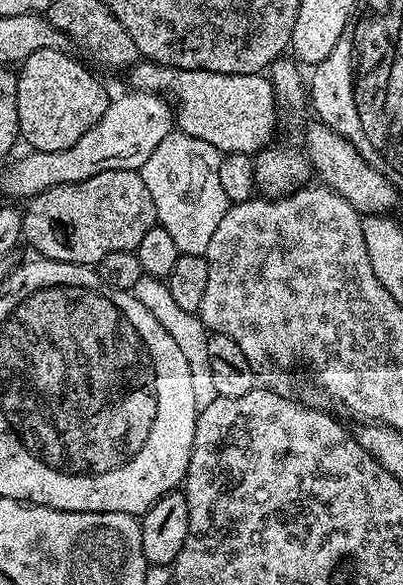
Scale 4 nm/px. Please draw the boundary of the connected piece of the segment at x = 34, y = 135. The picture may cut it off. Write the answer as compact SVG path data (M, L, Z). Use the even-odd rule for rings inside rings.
M41 50L32 52L17 71L18 75L18 111L20 112L20 134L27 142L27 147L43 150L44 152L60 152L72 148L88 128L92 128L104 116L110 107L111 95L106 95L106 90L64 50Z

